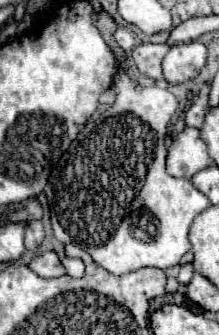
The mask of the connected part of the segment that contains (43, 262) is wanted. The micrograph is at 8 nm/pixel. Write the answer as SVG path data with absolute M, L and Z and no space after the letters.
M45 251L45 253L37 255L29 263L29 269L35 271L39 277L61 277L61 275L65 275L65 269L59 263L59 257L55 251Z

